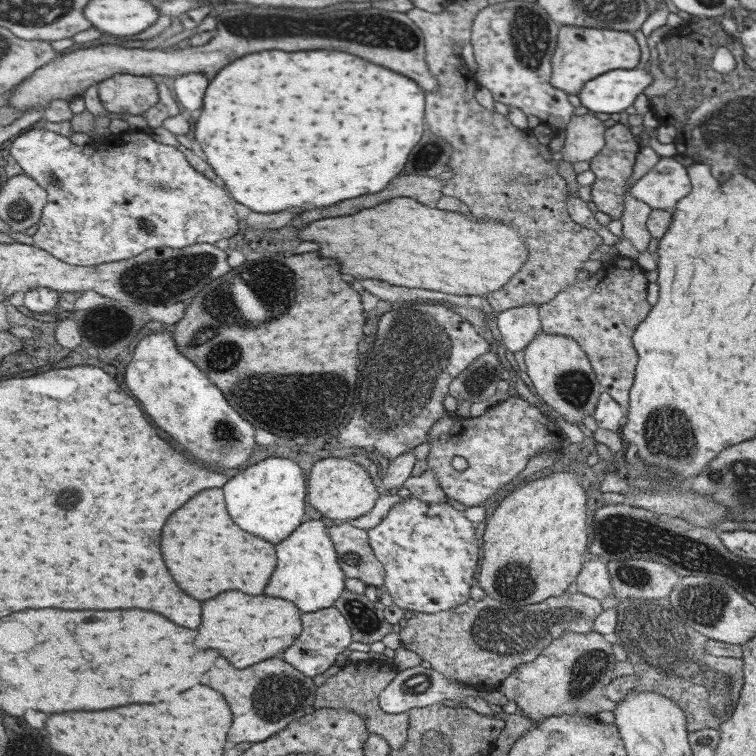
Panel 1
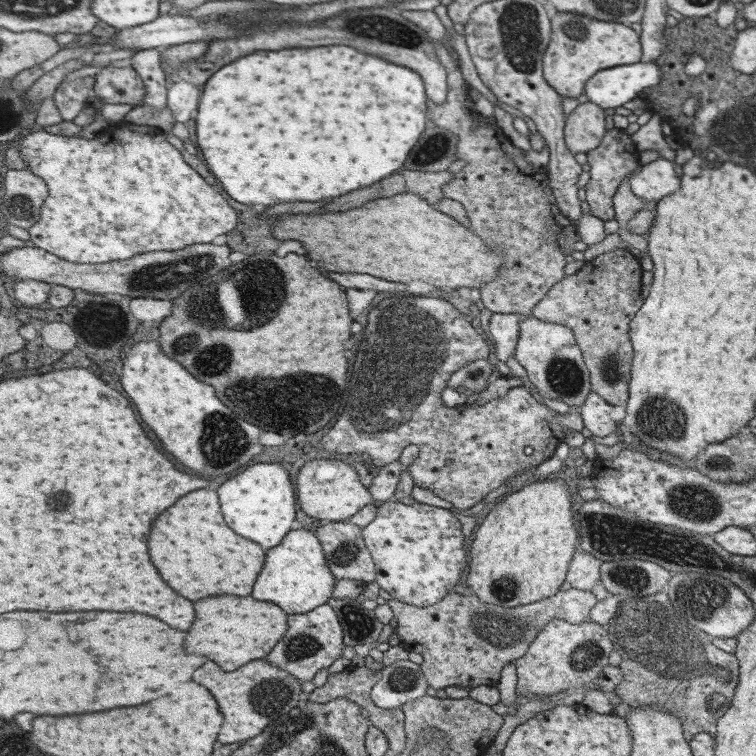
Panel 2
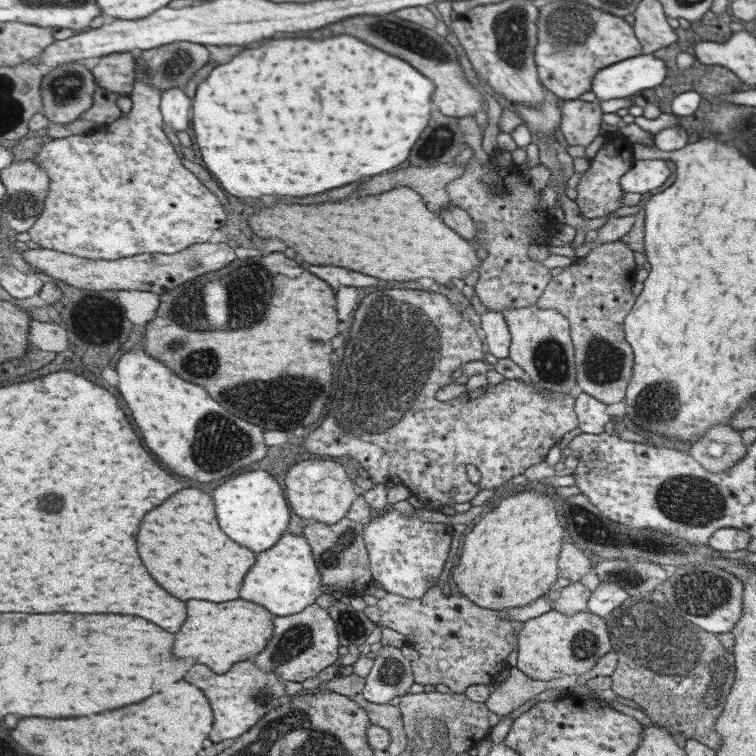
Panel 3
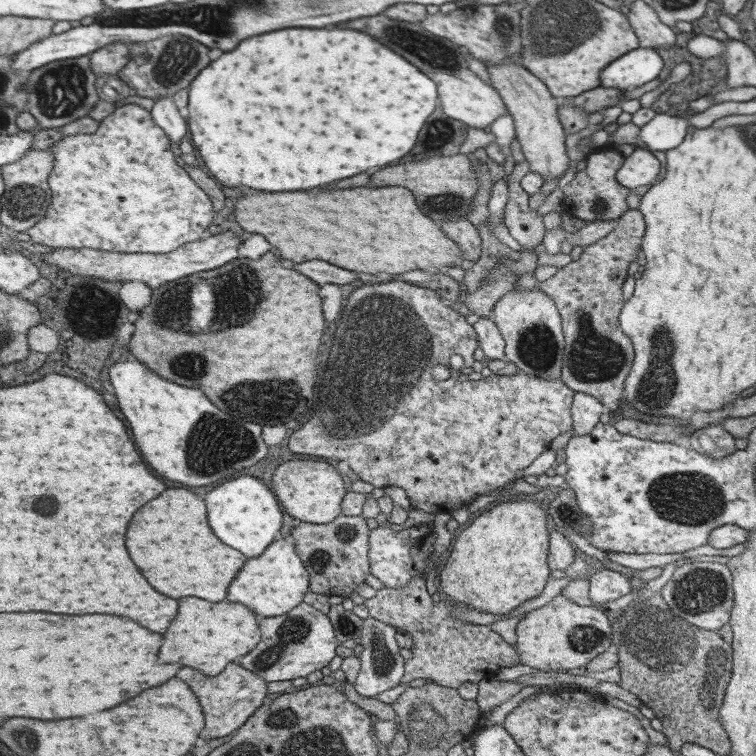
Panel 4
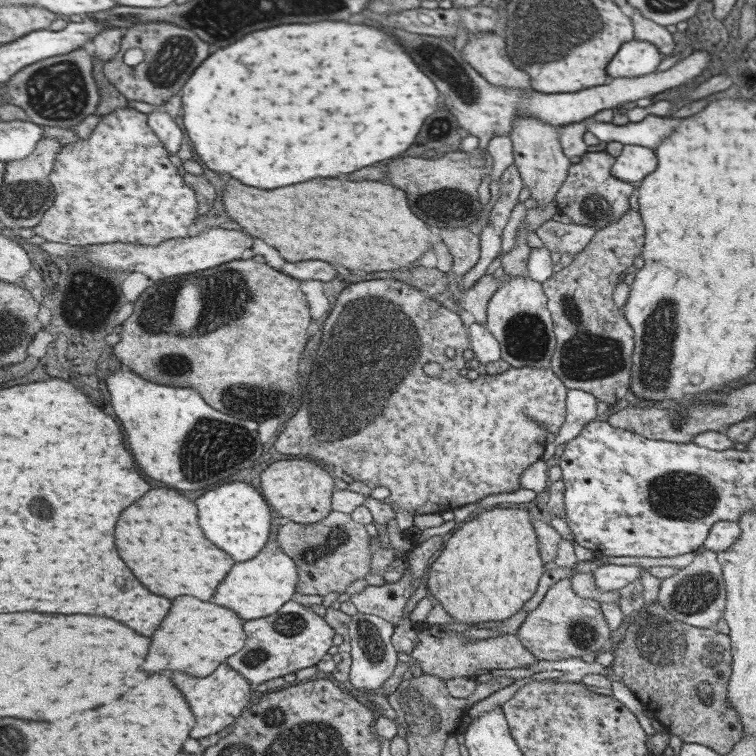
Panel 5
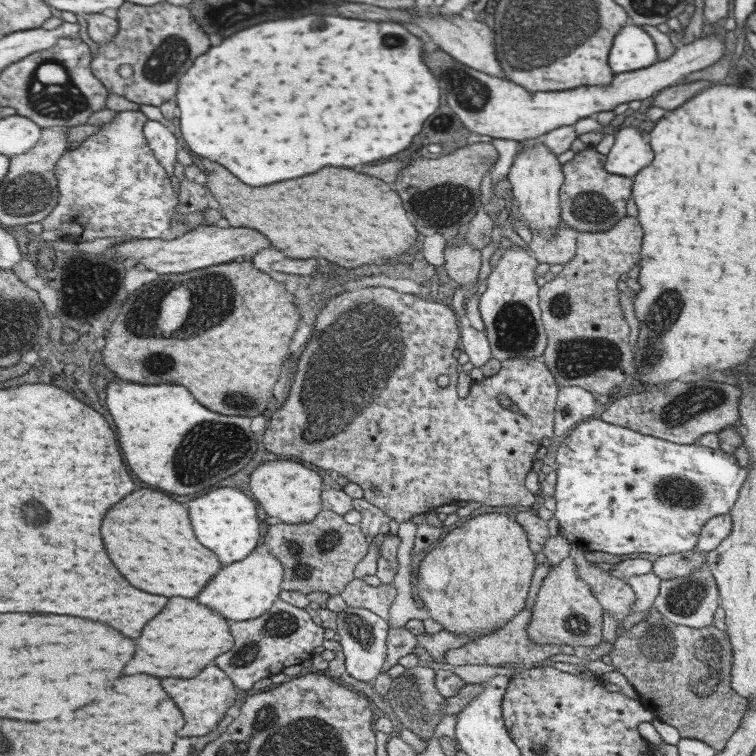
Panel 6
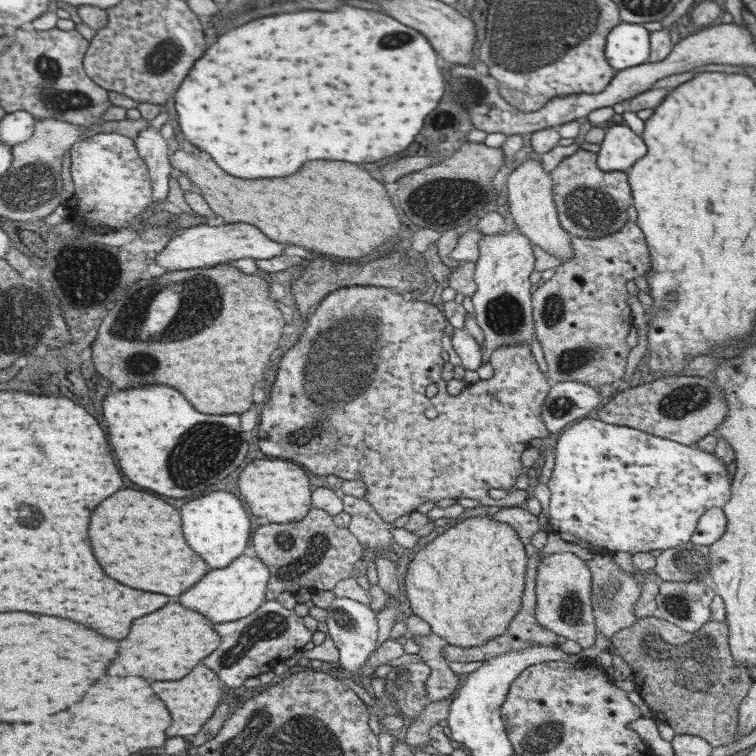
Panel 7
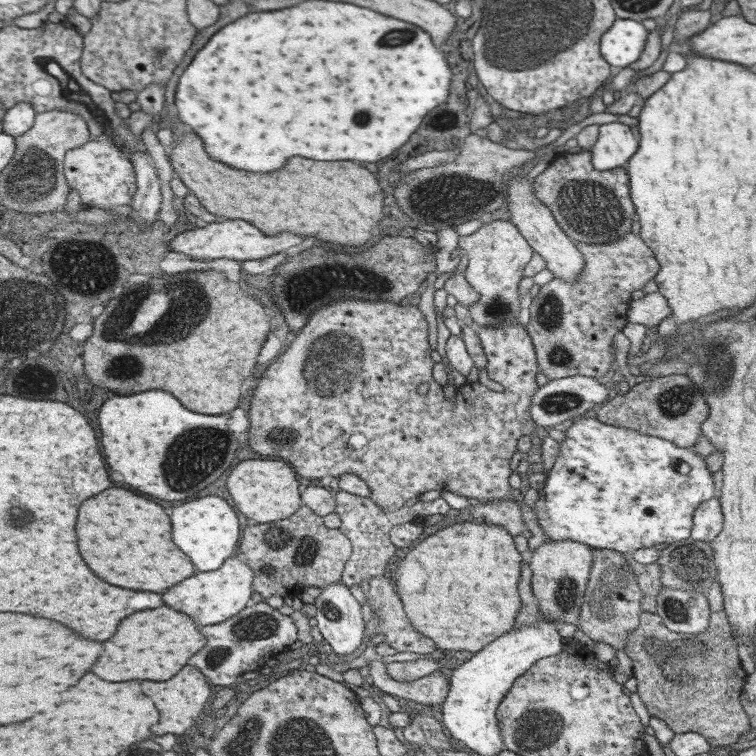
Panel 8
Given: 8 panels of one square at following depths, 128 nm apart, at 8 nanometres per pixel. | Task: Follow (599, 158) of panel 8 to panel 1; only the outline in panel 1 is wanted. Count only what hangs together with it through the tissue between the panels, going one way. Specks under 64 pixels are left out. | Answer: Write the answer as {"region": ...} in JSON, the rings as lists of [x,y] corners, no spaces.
{"region":[[[660,157],[655,166],[639,178],[629,190],[651,209],[671,211],[677,202],[691,193],[687,168],[671,157]]]}

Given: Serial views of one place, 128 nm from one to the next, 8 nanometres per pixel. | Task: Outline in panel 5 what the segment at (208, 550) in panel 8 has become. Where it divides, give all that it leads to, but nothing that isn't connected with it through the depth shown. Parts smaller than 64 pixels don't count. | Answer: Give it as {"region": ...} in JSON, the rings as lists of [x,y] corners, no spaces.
{"region":[[[243,482],[223,484],[215,490],[205,492],[197,498],[197,508],[201,508],[201,528],[205,528],[205,536],[217,544],[217,548],[225,548],[233,560],[243,562],[256,558],[259,550],[269,536],[269,508],[251,486]]]}

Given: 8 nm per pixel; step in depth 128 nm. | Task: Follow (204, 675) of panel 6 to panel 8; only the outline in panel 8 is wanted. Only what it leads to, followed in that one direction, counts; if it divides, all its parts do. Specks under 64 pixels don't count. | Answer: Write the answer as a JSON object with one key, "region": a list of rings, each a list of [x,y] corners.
{"region":[[[187,664],[187,668],[183,668],[173,680],[167,682],[141,682],[145,684],[145,692],[149,692],[149,698],[155,700],[157,708],[161,708],[161,724],[157,724],[157,728],[153,728],[153,732],[157,736],[163,734],[175,734],[182,736],[187,730],[193,729],[193,720],[199,716],[205,700],[209,698],[209,686],[203,678],[204,673],[197,672],[198,668]]]}

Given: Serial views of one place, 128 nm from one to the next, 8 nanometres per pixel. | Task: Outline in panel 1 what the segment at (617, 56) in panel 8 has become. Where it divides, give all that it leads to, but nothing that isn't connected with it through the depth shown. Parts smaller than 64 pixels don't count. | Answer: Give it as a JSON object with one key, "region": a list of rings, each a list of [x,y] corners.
{"region":[[[639,68],[617,69],[589,80],[576,95],[581,105],[594,113],[621,113],[635,96],[653,82],[653,76]]]}

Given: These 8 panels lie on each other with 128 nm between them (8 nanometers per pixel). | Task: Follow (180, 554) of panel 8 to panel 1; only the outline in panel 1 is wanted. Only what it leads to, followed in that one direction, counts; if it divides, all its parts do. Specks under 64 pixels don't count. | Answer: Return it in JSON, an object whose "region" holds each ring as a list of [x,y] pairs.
{"region":[[[217,488],[205,490],[201,496],[193,496],[181,512],[173,514],[173,520],[165,524],[161,550],[165,552],[169,570],[177,576],[177,584],[181,584],[189,596],[197,596],[197,600],[213,598],[225,590],[239,590],[249,596],[257,596],[275,568],[273,546],[239,530],[229,520],[223,494]]]}

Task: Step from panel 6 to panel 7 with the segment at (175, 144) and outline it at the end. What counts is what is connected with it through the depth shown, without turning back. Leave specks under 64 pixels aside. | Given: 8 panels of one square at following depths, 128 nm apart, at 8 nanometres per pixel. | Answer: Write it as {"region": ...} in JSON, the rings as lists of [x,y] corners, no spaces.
{"region":[[[152,126],[141,131],[136,138],[137,148],[141,156],[149,164],[149,172],[153,179],[153,198],[156,204],[167,198],[169,194],[169,178],[174,166],[171,164],[170,156],[175,151],[175,143],[161,136],[159,129]]]}

